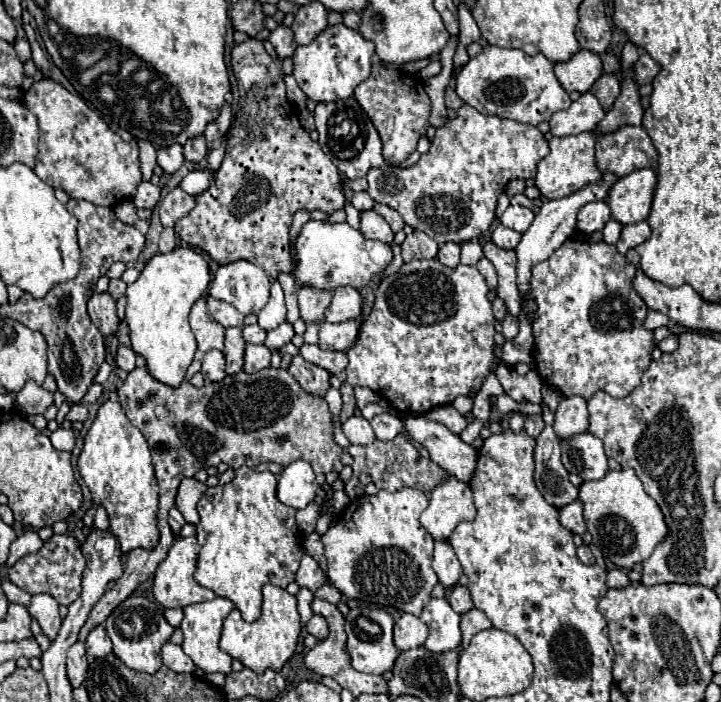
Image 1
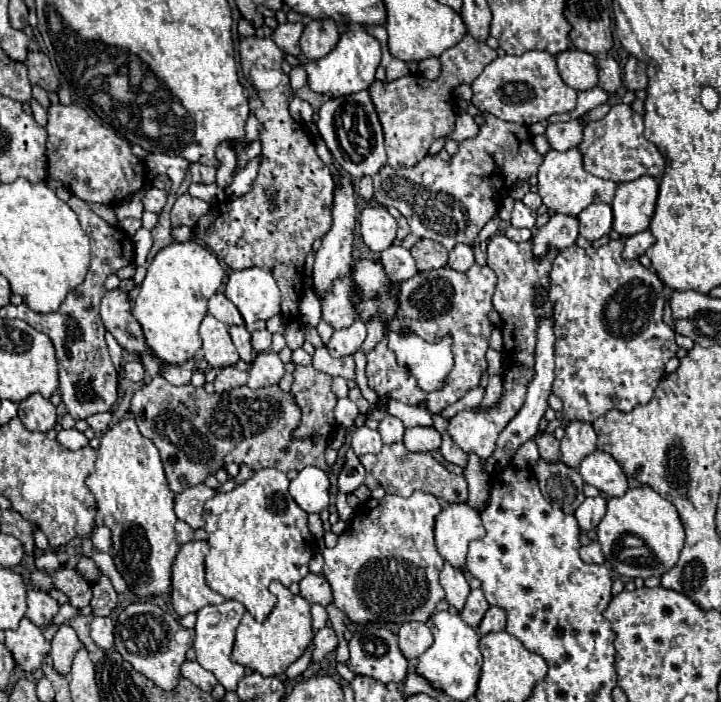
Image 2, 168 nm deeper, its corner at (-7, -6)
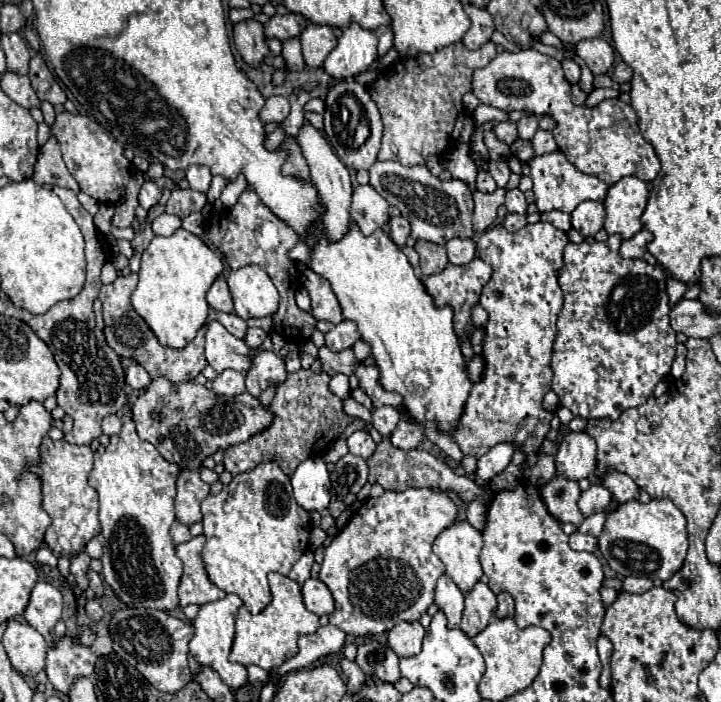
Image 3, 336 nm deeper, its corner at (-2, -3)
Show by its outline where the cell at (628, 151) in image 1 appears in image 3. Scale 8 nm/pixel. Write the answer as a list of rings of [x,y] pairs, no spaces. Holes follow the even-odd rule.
[[[535,48],[519,52],[501,52],[487,66],[473,72],[473,94],[479,102],[503,112],[527,110],[535,116],[549,114],[557,120],[553,136],[559,150],[581,172],[593,174],[609,186],[625,176],[637,176],[645,182],[653,180],[661,170],[661,162],[653,146],[643,138],[633,108],[619,98],[605,100],[595,108],[573,106],[571,84],[563,76],[561,62],[545,56]]]

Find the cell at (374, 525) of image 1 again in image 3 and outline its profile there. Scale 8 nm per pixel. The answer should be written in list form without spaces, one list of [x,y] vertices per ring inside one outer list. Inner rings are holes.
[[[407,488],[405,492],[383,492],[379,498],[369,498],[351,516],[349,524],[333,538],[325,548],[319,578],[327,584],[335,598],[335,610],[329,614],[329,622],[353,636],[379,634],[391,630],[397,622],[415,622],[433,604],[433,592],[437,578],[445,572],[443,562],[431,552],[433,540],[443,532],[457,516],[453,500],[439,490]]]

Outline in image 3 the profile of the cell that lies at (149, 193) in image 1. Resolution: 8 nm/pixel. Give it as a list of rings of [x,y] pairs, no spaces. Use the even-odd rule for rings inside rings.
[[[147,180],[143,186],[141,186],[141,192],[139,192],[139,204],[149,210],[151,206],[155,206],[161,198],[161,190],[159,186],[153,182],[153,180]]]

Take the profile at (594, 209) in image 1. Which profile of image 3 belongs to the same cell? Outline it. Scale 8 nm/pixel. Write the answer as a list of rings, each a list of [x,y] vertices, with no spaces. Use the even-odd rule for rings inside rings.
[[[581,202],[573,214],[571,214],[571,224],[573,228],[583,234],[585,238],[595,236],[605,222],[605,206],[603,202]]]

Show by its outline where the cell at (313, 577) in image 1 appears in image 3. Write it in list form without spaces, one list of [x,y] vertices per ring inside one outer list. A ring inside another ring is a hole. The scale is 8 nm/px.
[[[309,578],[305,580],[305,584],[301,586],[301,592],[303,592],[303,602],[305,606],[317,614],[317,616],[323,616],[323,614],[331,614],[333,608],[335,608],[335,602],[333,602],[333,596],[329,592],[329,588],[319,580],[319,578]]]

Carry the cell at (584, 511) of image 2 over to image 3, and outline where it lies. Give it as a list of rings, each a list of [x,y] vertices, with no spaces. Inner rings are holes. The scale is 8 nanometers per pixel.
[[[591,484],[587,492],[581,492],[579,498],[579,510],[585,518],[589,518],[595,512],[603,512],[611,504],[611,492],[599,484]]]

